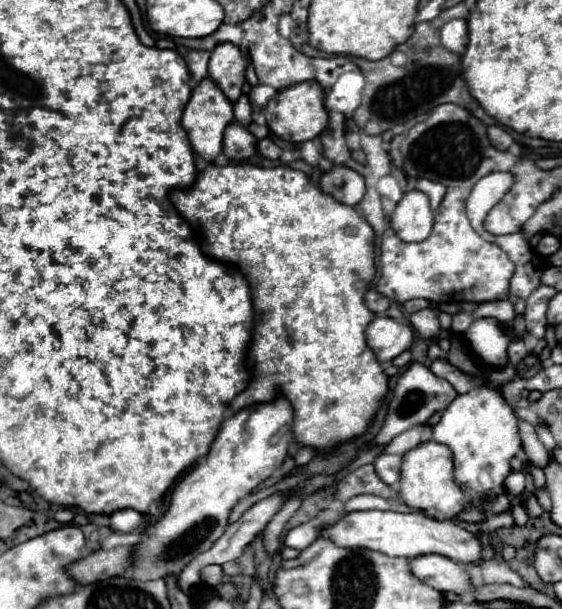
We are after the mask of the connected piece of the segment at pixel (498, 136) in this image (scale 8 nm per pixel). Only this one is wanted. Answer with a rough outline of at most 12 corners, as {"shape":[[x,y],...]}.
{"shape":[[501,125],[487,127],[491,145],[505,151],[513,143]]}

